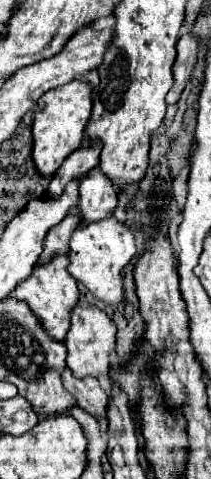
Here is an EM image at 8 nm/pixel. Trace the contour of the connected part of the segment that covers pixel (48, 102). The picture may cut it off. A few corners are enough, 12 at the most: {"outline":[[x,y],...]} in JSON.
{"outline":[[89,83],[37,103],[31,157],[43,177],[83,143]]}

